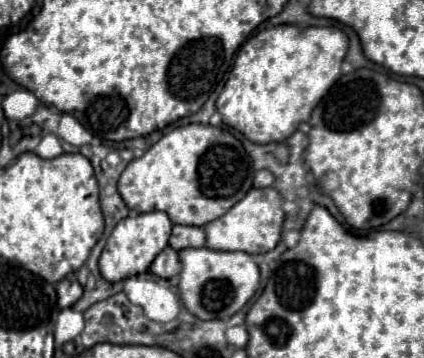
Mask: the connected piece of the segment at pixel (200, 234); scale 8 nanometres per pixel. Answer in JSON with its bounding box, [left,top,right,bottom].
[169,225,205,251]

